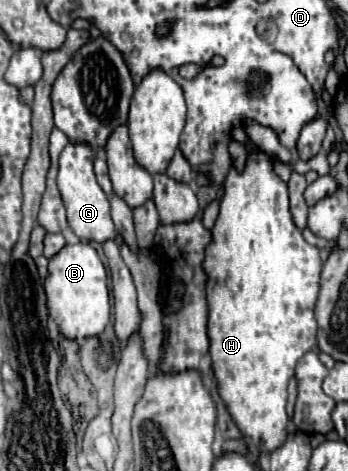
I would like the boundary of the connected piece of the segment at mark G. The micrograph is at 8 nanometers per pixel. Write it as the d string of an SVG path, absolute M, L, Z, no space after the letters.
M66 145L60 153L60 169L58 169L58 189L66 207L66 217L70 229L76 233L78 239L104 243L116 237L114 223L110 219L110 203L106 193L100 189L94 177L94 151L88 145Z

